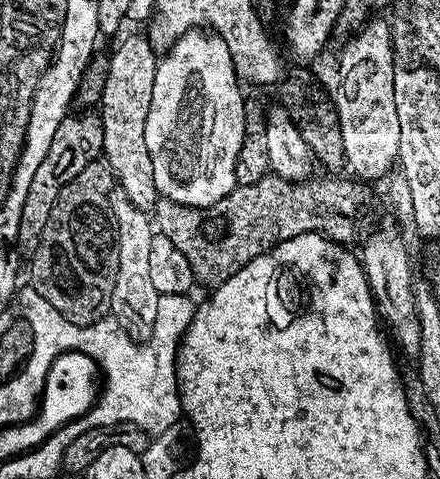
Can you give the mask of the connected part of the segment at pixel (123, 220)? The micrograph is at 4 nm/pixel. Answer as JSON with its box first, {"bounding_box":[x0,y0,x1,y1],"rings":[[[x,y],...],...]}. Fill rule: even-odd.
{"bounding_box":[111,191,161,339],"rings":[[[119,191],[112,196],[112,220],[116,230],[116,254],[118,271],[114,279],[111,316],[120,322],[120,326],[133,339],[147,339],[158,319],[161,293],[154,291],[154,282],[150,279],[150,239],[154,232],[153,222],[143,209],[134,207],[130,199]]]}

